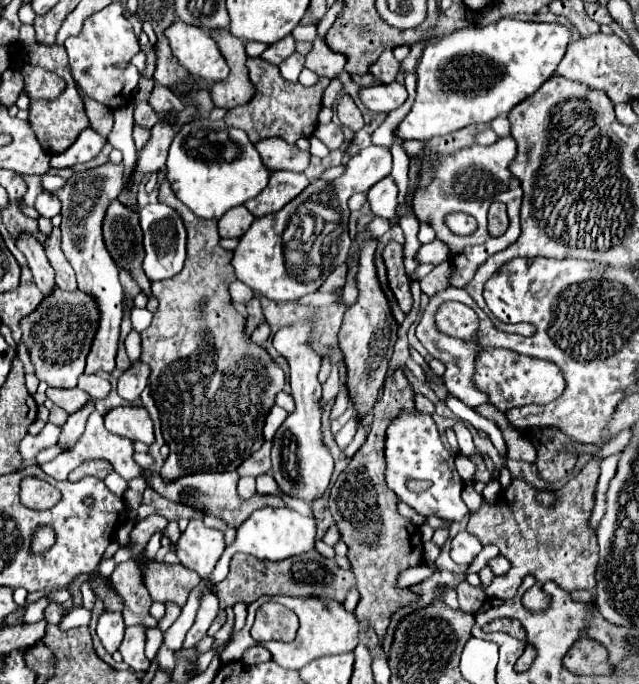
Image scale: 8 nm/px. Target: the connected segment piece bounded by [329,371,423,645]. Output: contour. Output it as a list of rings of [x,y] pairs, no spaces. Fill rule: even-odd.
[[[395,371],[395,375],[385,383],[381,399],[373,409],[373,423],[367,441],[353,455],[347,469],[337,477],[329,497],[331,515],[341,531],[341,539],[349,545],[349,561],[353,563],[353,573],[359,587],[360,598],[355,616],[362,626],[373,627],[381,639],[381,645],[391,616],[399,607],[407,605],[407,601],[415,600],[414,593],[409,589],[396,586],[397,573],[419,565],[423,555],[419,529],[399,515],[397,495],[393,495],[385,483],[385,431],[397,411],[417,411],[415,393],[403,371]]]

